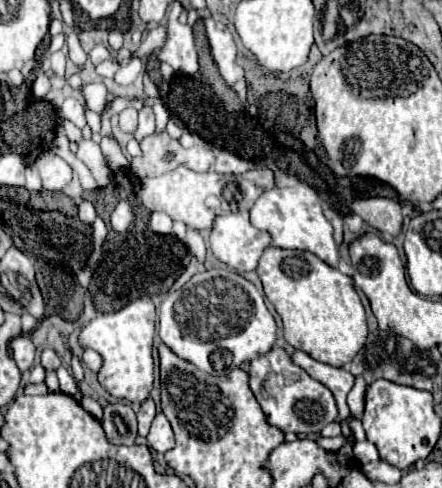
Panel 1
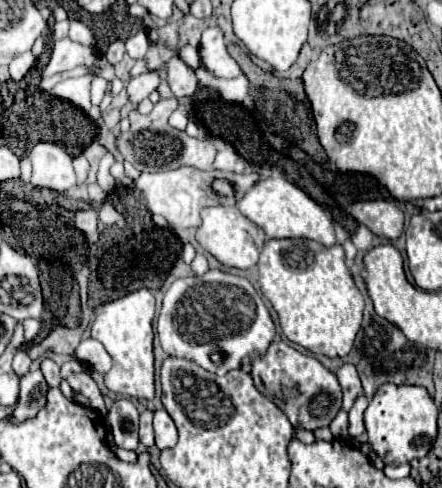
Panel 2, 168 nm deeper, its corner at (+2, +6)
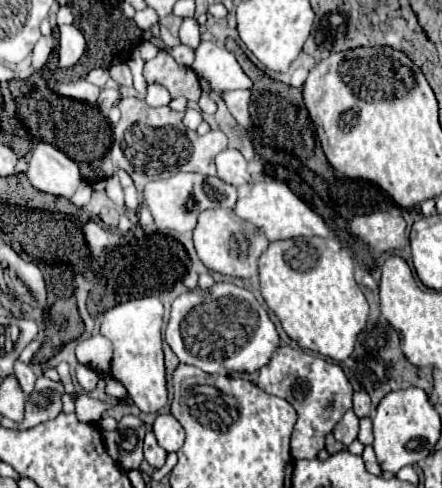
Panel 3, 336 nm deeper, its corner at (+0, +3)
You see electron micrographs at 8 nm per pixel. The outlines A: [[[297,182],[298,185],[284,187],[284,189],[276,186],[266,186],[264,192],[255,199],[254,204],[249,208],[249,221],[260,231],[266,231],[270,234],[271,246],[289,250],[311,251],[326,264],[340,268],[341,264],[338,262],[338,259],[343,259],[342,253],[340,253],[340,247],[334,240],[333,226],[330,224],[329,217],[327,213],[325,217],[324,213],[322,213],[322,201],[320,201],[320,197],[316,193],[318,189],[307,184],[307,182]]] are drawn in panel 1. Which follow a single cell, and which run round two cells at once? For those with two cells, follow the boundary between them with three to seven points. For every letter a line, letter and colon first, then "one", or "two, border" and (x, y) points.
A: one

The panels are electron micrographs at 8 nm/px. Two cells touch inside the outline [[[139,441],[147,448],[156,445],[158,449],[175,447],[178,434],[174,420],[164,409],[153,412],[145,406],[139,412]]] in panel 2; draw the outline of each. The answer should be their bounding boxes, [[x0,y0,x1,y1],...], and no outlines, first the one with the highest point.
[[139,406,155,448],[153,409,178,449]]

